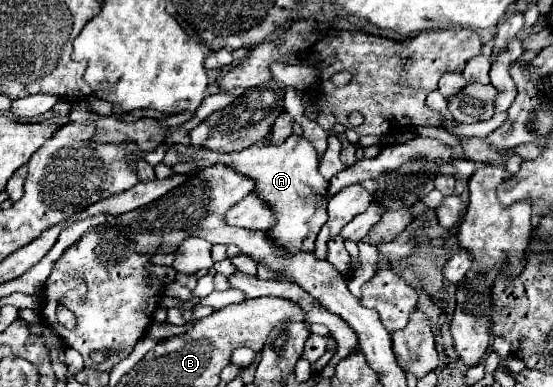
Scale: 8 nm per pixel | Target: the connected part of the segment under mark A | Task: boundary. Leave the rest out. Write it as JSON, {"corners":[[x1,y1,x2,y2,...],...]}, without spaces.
{"corners":[[292,133,286,137,282,143,266,141,266,143,254,143,252,147,238,151,238,153,216,153,210,149,194,151,192,147,186,147,182,144,175,145,174,148,180,155,180,162,189,162,191,160,198,163,198,167,210,167,216,163,224,163,236,171,240,171,246,177,252,177,256,181,254,191,262,201,266,201,274,215,276,215,276,225,268,231,268,235,280,243,284,249,290,253,298,251,312,251,316,235,320,227,326,223,326,207,318,207,316,201,320,195,326,193,328,181,318,173,318,151,314,145,304,137]]}

